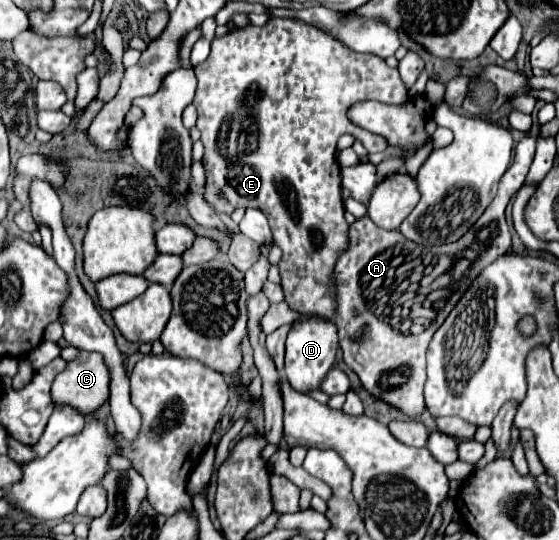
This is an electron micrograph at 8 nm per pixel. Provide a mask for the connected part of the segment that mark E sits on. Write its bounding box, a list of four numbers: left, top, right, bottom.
[179,19,407,321]

